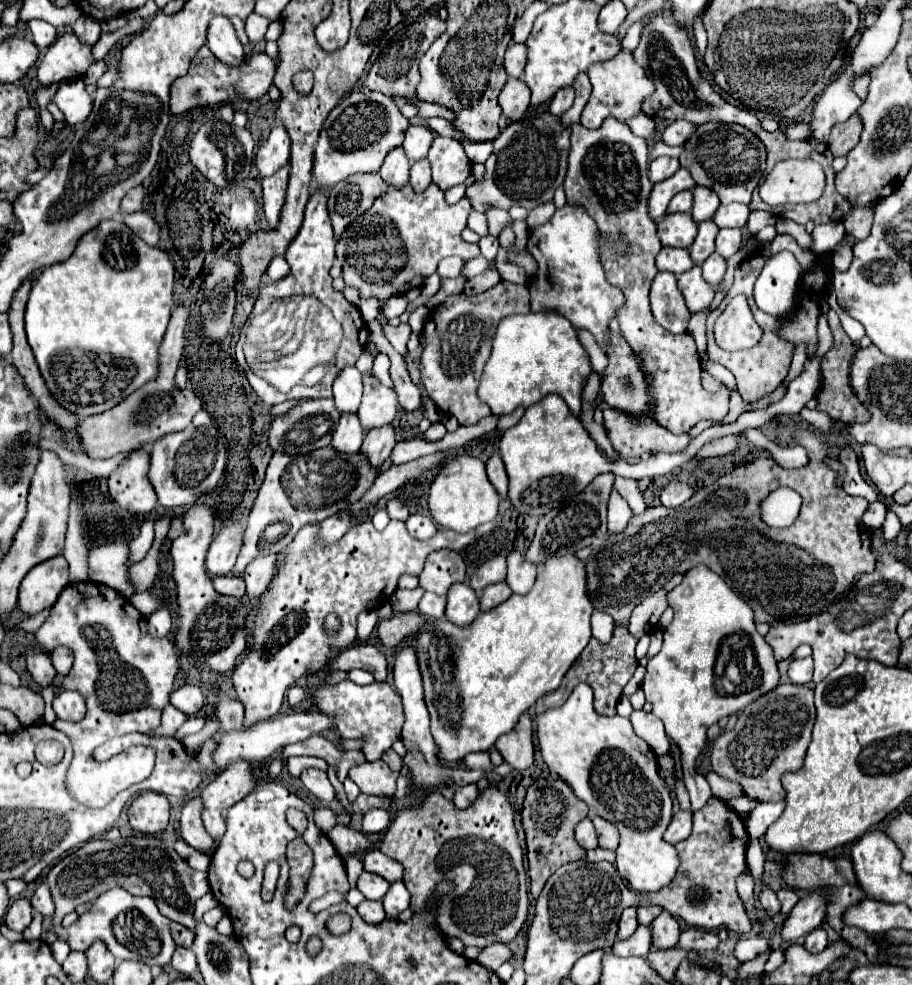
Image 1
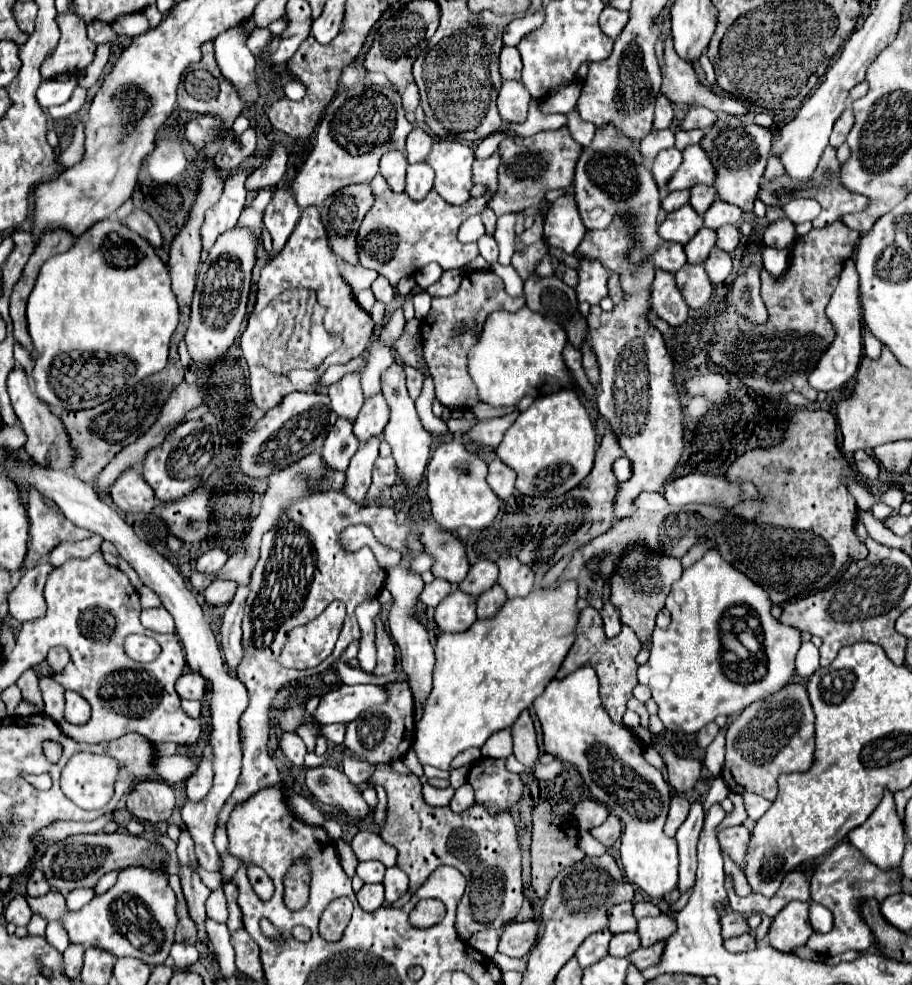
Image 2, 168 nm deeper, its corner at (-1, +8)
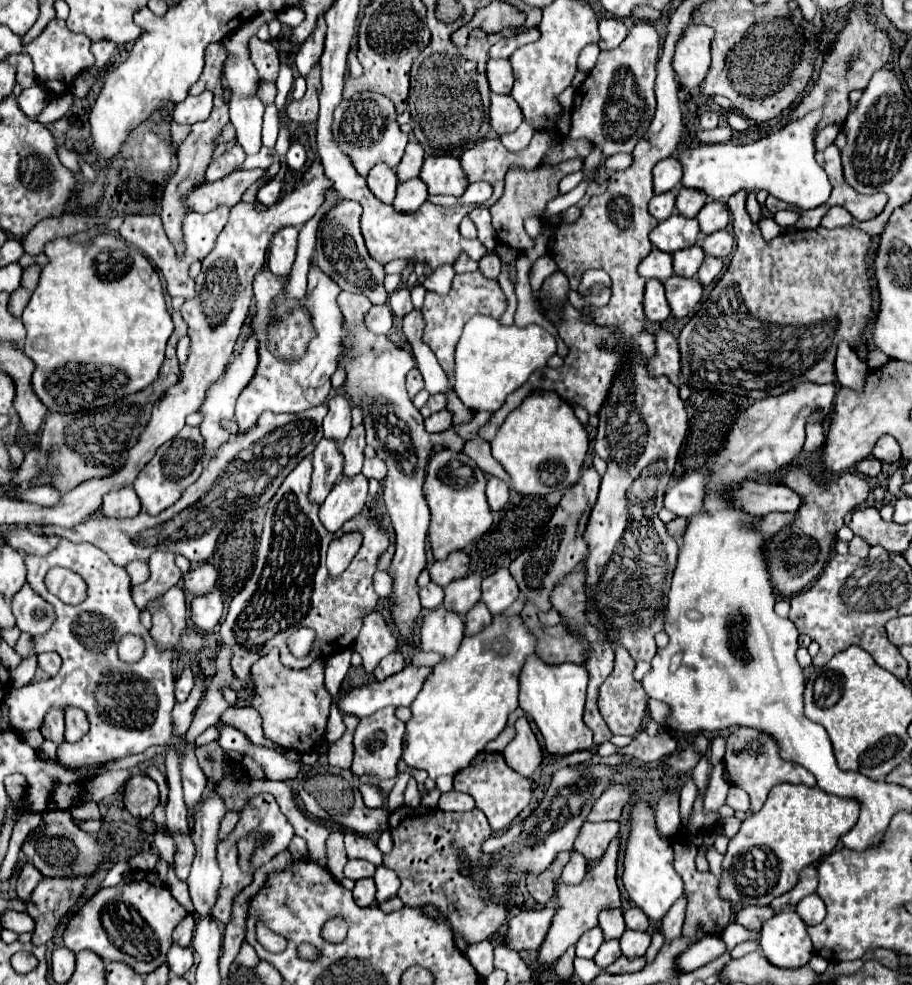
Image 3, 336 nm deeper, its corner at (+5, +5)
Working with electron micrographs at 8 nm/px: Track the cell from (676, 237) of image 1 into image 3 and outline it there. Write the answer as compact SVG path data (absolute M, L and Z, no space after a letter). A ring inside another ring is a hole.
M672 214L668 220L660 222L650 232L652 246L662 252L668 252L668 254L694 246L698 242L698 236L700 236L698 222L694 218L692 220L680 218L678 214Z

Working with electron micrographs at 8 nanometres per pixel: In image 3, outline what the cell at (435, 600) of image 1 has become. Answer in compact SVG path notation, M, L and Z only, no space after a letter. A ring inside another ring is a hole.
M430 582L424 588L420 588L418 594L420 594L420 604L426 610L432 610L432 608L440 606L442 604L442 598L444 598L444 590L440 586L436 586L434 582Z

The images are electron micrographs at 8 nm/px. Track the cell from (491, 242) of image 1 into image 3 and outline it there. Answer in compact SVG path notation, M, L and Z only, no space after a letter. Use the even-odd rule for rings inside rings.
M488 254L488 256L482 258L478 264L480 264L478 270L482 272L484 278L488 278L488 280L498 280L498 276L500 276L500 260L498 260L496 254Z

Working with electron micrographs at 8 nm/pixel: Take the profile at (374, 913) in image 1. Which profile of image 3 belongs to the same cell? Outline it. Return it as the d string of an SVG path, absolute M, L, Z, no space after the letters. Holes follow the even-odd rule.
M362 878L356 882L354 886L354 900L360 904L360 906L370 906L374 904L374 896L376 896L376 886L374 886L374 880L372 878Z

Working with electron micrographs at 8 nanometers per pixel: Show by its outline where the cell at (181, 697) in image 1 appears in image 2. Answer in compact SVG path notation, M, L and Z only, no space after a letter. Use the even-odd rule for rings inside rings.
M186 673L176 681L176 693L180 699L202 699L204 679L196 673Z

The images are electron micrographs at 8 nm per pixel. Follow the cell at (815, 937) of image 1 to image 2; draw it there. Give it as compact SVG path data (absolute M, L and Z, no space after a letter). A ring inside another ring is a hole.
M812 901L810 903L810 923L816 933L828 933L832 929L832 913L824 905Z

